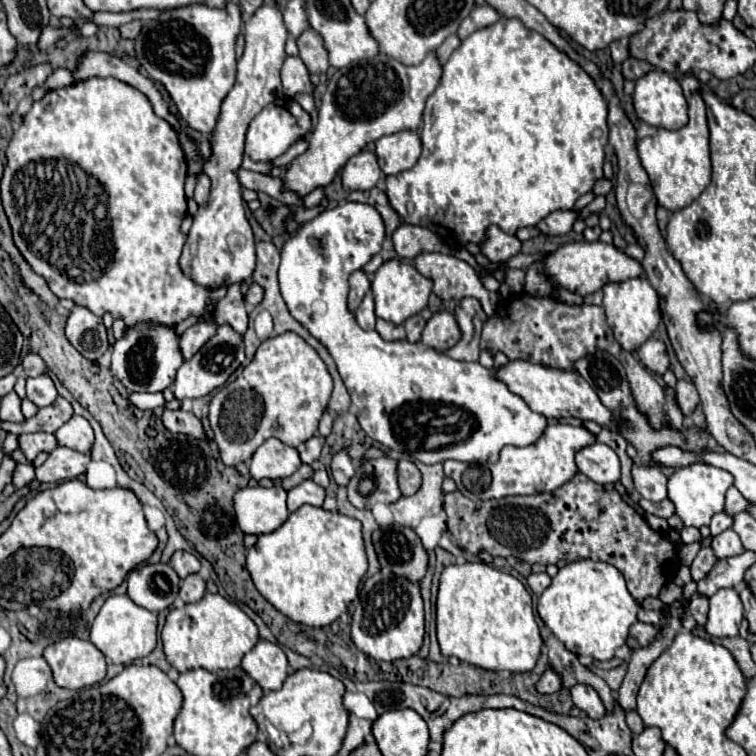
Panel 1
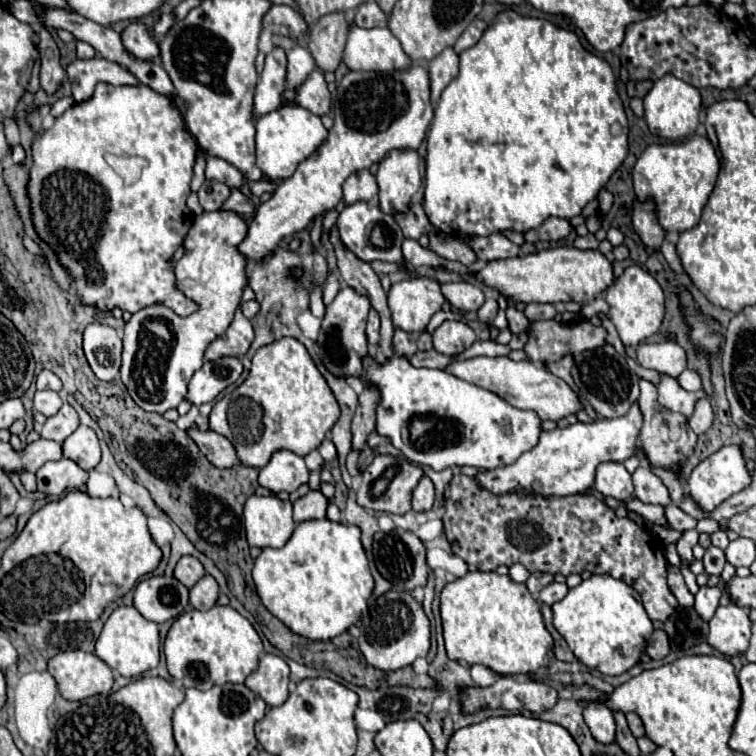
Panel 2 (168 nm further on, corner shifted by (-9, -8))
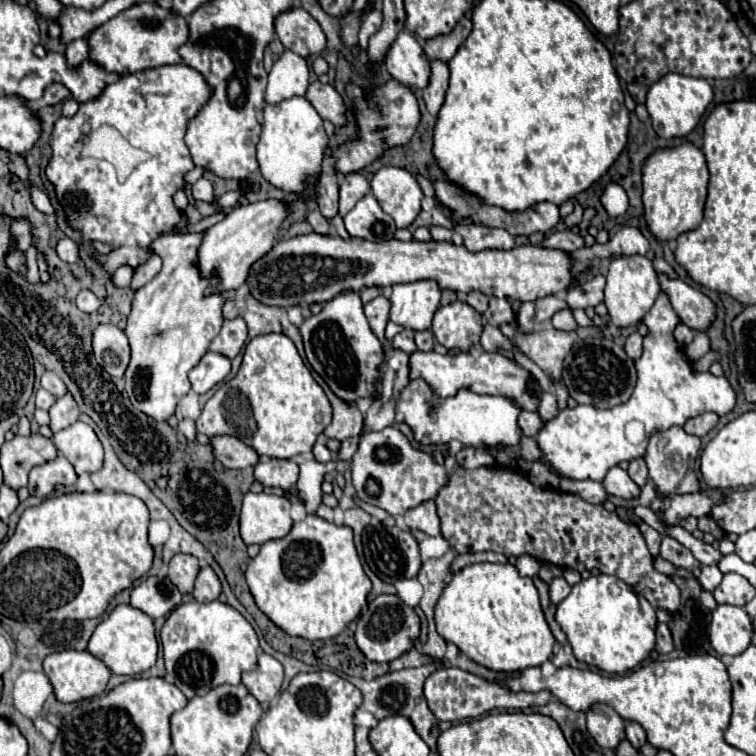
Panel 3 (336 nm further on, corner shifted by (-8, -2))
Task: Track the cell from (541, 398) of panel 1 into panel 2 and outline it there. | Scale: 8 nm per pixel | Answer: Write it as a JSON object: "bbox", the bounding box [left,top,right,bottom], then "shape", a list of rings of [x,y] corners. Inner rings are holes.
{"bbox":[447,357,583,421],"shape":[[[475,357],[475,359],[465,359],[465,361],[455,361],[447,367],[449,373],[455,377],[475,383],[487,391],[497,393],[503,397],[507,403],[519,407],[519,409],[531,409],[535,411],[543,421],[559,421],[567,415],[577,415],[583,411],[583,401],[579,395],[559,377],[549,373],[543,365],[535,365],[531,361],[511,361],[509,357]]]}

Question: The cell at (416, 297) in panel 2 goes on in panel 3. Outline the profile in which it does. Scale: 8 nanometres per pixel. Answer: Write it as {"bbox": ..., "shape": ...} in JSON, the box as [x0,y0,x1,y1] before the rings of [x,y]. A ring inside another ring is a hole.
{"bbox":[390,281,440,329],"shape":[[[414,281],[392,285],[390,321],[412,329],[430,329],[434,311],[440,305],[440,287],[436,281]]]}

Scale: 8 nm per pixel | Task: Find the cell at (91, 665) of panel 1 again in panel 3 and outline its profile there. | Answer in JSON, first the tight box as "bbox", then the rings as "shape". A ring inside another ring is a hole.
{"bbox":[44,649,110,703],"shape":[[[66,649],[60,653],[48,655],[44,659],[44,673],[54,687],[56,699],[62,703],[74,703],[74,701],[82,701],[82,699],[100,695],[100,693],[104,693],[108,679],[110,679],[110,669],[100,659],[96,659],[88,651],[74,651],[74,649]]]}

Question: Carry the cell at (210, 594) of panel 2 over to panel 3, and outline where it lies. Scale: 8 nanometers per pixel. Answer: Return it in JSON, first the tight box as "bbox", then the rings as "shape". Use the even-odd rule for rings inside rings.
{"bbox":[192,567,222,603],"shape":[[[202,567],[192,591],[194,599],[200,603],[208,603],[208,601],[218,599],[220,593],[222,593],[222,585],[220,585],[218,575],[212,571],[212,567]]]}

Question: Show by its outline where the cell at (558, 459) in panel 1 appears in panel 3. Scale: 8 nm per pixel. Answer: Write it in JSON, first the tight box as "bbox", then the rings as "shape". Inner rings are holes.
{"bbox":[538,291,736,483],"shape":[[[662,291],[654,303],[654,307],[650,309],[650,313],[646,313],[646,317],[642,319],[642,323],[648,327],[648,335],[644,337],[644,353],[642,357],[636,361],[636,371],[638,371],[638,383],[636,389],[632,393],[632,397],[616,407],[610,409],[594,409],[592,405],[576,405],[574,409],[562,409],[560,415],[556,419],[552,419],[546,427],[542,427],[542,431],[538,433],[538,445],[544,451],[544,459],[548,459],[552,463],[552,467],[570,479],[592,479],[602,483],[602,479],[606,477],[608,469],[616,467],[622,461],[632,461],[638,457],[644,457],[646,453],[646,445],[648,443],[640,443],[640,445],[632,445],[626,439],[624,427],[630,421],[640,421],[646,427],[646,435],[654,435],[660,431],[666,431],[674,425],[682,427],[688,419],[698,417],[706,411],[714,411],[716,415],[726,415],[734,409],[736,405],[736,391],[732,389],[732,385],[728,383],[726,377],[716,377],[710,371],[694,371],[692,363],[684,357],[682,345],[674,339],[674,329],[680,323],[680,317],[676,315],[676,311],[670,305],[668,295]]]}

